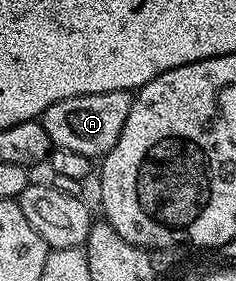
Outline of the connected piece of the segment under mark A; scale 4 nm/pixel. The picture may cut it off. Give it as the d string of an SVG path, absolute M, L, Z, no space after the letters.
M126 89L61 99L46 109L41 120L45 131L49 131L49 139L54 148L77 151L77 155L92 159L102 159L117 143L125 127L125 119L129 119L131 99L132 94Z

